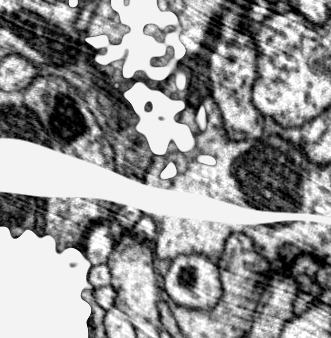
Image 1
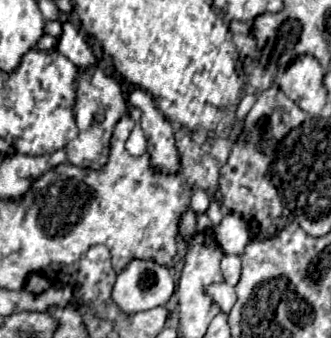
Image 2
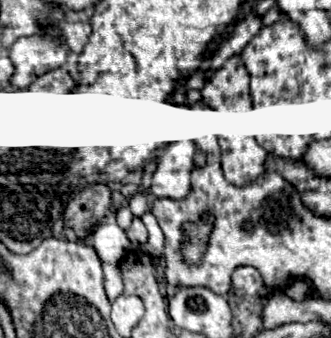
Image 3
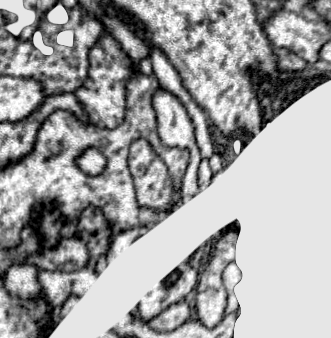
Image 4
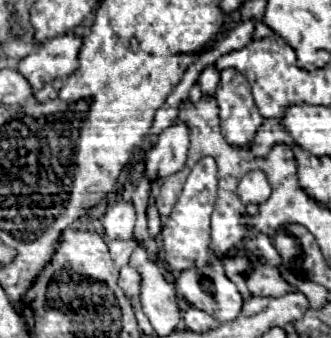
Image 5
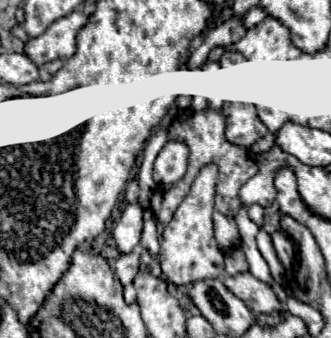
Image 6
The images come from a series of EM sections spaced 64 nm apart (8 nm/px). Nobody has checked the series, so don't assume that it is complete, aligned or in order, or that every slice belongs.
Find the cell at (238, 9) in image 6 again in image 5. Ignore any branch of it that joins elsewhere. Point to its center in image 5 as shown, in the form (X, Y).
(254, 8)

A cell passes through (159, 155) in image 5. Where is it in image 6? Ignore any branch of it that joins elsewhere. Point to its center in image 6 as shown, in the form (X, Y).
(170, 166)

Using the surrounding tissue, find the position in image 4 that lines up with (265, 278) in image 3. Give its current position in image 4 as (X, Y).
(76, 216)

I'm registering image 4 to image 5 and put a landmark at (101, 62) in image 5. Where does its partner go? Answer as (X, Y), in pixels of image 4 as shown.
(239, 33)

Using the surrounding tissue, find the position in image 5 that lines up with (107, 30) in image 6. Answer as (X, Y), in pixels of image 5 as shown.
(109, 48)

